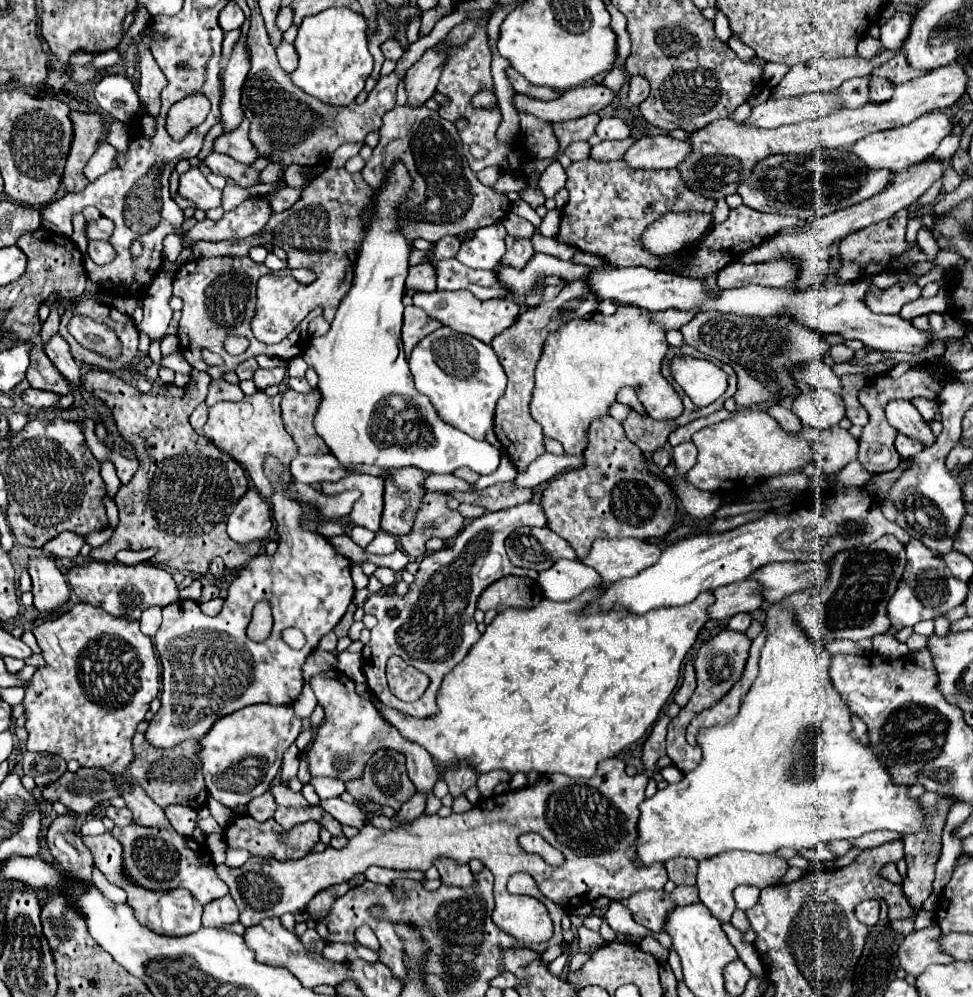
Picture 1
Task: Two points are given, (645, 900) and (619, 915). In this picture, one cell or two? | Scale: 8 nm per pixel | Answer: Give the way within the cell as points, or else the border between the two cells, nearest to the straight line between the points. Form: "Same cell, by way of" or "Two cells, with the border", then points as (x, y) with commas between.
Two cells, with the border (619, 900), (624, 907), (630, 910), (632, 919), (638, 925), (656, 933), (664, 932)

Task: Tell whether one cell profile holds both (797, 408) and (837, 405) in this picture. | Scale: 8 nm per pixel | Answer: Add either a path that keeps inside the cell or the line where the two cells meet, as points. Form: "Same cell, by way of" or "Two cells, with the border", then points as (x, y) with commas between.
Same cell, by way of (814, 421)

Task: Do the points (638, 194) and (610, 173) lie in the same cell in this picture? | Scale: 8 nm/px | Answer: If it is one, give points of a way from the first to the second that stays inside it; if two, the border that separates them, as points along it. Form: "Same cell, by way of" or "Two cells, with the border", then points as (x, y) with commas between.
Same cell, by way of (625, 180)

